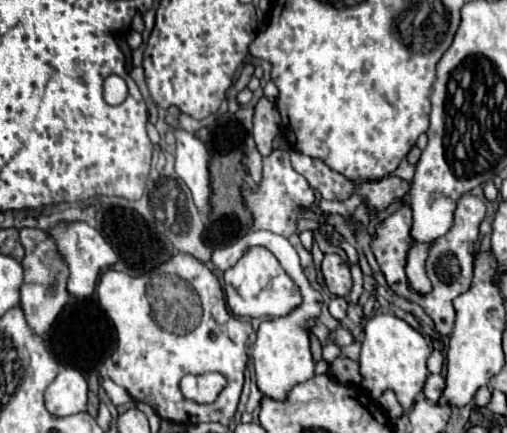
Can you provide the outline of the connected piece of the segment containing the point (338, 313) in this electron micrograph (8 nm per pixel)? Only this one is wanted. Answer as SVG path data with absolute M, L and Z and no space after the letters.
M332 297L328 309L330 309L330 313L332 313L334 319L344 319L346 311L348 311L348 301L344 297Z

